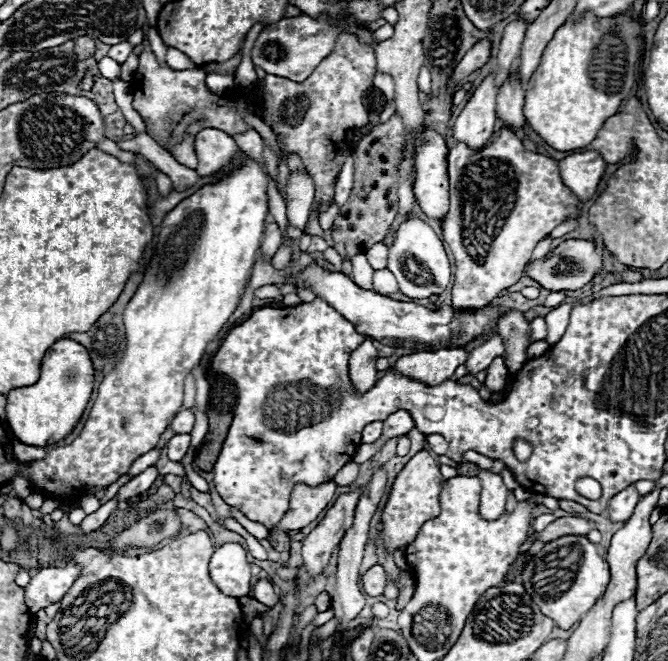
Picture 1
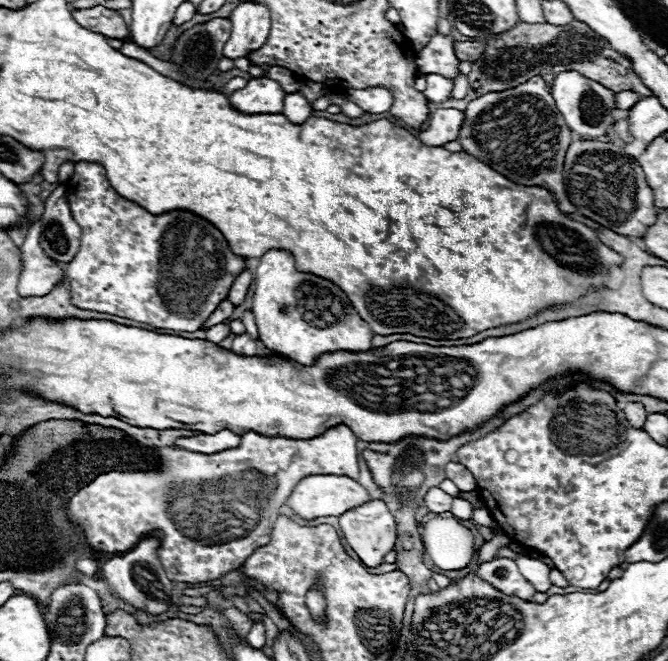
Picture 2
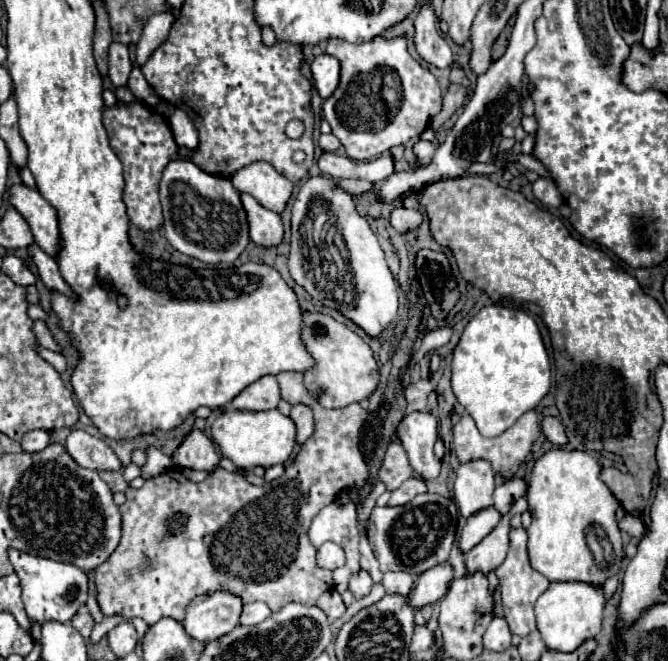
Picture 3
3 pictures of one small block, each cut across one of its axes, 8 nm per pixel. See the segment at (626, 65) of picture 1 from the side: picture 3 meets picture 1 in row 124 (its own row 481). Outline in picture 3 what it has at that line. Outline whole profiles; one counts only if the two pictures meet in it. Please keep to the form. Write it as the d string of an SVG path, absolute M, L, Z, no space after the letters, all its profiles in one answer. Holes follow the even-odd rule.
M564 448L546 452L532 470L530 488L526 494L532 514L532 524L526 528L528 558L532 568L544 574L550 582L588 582L592 586L602 586L606 578L620 572L624 558L622 538L616 526L616 510L620 504L598 476L600 464L590 454L578 450L568 452ZM590 524L598 524L606 530L606 536L614 548L616 564L608 568L600 568L596 564L584 534Z

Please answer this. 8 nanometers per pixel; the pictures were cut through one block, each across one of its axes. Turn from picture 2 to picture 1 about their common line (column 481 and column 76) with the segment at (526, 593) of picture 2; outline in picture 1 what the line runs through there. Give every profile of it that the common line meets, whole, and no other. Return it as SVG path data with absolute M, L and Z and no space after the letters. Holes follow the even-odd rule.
M70 562L62 568L40 568L30 584L24 588L26 590L26 604L32 614L38 610L46 608L48 604L60 602L60 598L68 592L68 586L80 576L80 566Z

